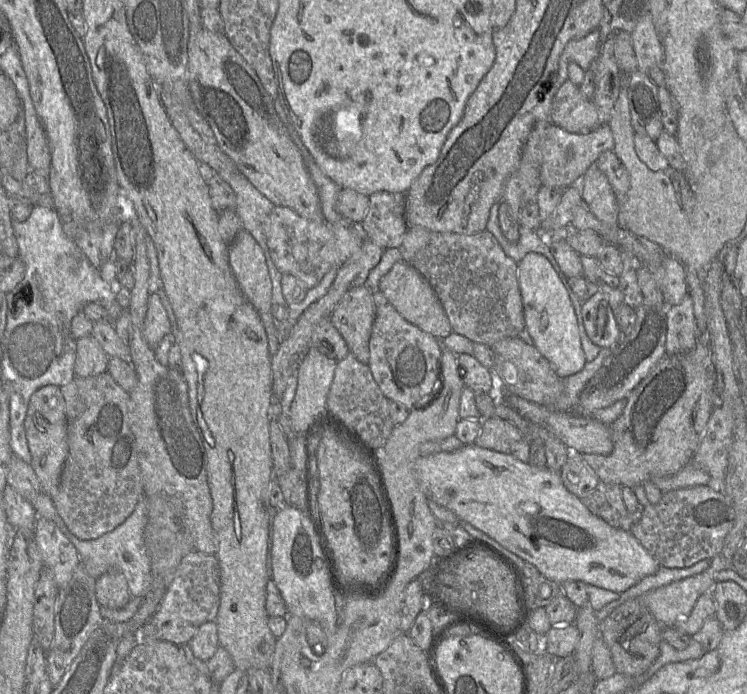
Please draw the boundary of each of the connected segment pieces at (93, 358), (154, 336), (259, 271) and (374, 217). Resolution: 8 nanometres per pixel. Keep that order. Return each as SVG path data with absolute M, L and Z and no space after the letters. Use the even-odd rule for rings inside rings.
M91 334L76 340L75 377L87 378L105 372L109 359Z
M150 294L145 315L143 336L153 350L160 341L171 333L171 325L165 307L158 294Z
M245 229L229 245L229 264L246 299L259 313L269 313L272 284L266 260L260 245Z
M379 191L369 196L369 208L360 225L366 239L384 249L398 248L409 230L405 219L406 193Z

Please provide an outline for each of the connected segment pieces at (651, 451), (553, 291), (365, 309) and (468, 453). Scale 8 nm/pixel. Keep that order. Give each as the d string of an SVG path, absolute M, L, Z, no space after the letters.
M685 267L685 270L688 292L694 304L697 325L696 347L685 354L668 355L666 353L641 383L628 394L626 397L627 404L623 413L610 424L613 450L609 455L580 454L584 461L594 470L601 484L615 483L633 488L643 484L645 481L651 481L652 478L677 473L692 460L695 451L700 445L712 412L718 406L718 395L715 389L716 370L706 325L702 274L688 267Z
M528 253L518 263L518 280L525 327L533 339L533 346L548 360L559 377L566 378L580 372L586 364L586 358L576 313L551 263L542 254Z
M366 286L347 291L329 316L349 351L363 364L369 362L369 339L375 319L373 292Z
M474 443L453 452L420 455L415 461L416 478L428 500L443 506L481 530L507 550L532 563L546 578L563 584L577 580L621 594L659 568L658 561L629 531L614 528L593 514L564 486L561 473L522 462L510 453L482 448Z

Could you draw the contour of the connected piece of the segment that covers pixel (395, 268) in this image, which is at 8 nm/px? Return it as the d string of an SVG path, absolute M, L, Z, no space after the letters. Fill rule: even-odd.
M404 260L395 263L381 278L378 290L403 318L422 331L430 333L435 338L445 338L452 332L449 319L432 286L417 269Z

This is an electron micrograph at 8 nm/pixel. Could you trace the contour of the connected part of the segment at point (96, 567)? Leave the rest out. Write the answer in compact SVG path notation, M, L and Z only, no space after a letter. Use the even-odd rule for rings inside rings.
M40 492L33 500L29 501L38 517L46 518L54 522L58 528L76 547L82 566L85 571L95 580L107 571L119 570L127 580L128 590L131 598L145 597L153 588L153 577L151 573L151 561L147 554L144 539L144 531L148 522L148 509L145 497L141 498L133 513L118 527L107 532L97 539L81 540L74 536L65 526L59 516L54 503L49 495Z

